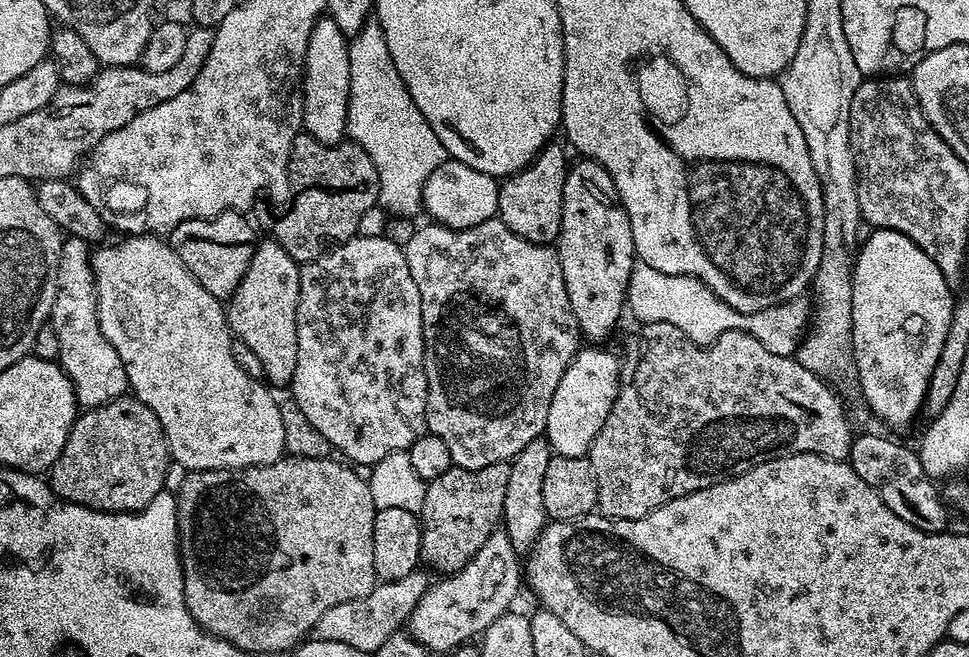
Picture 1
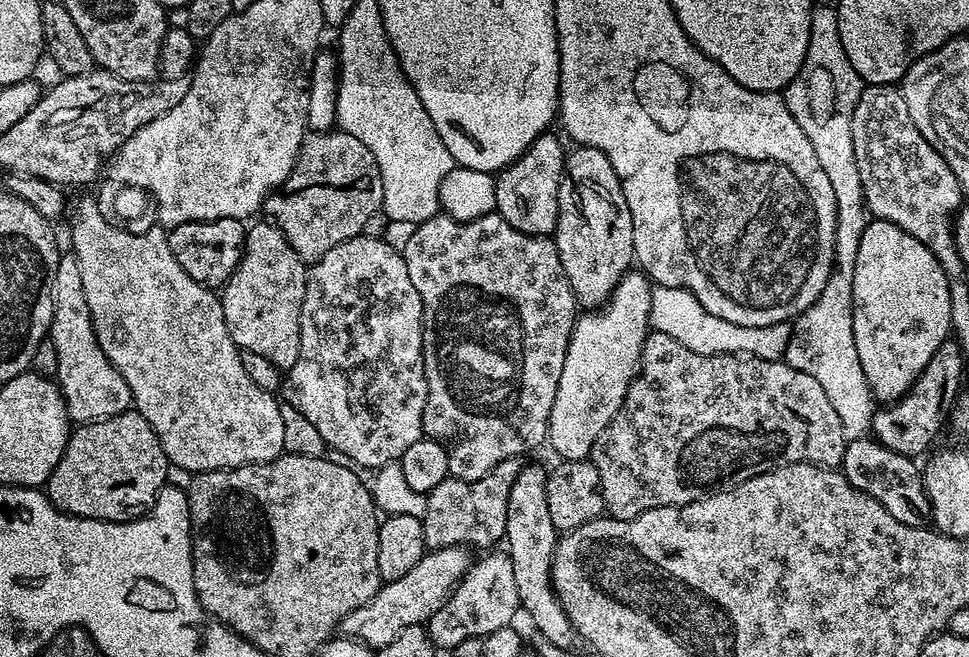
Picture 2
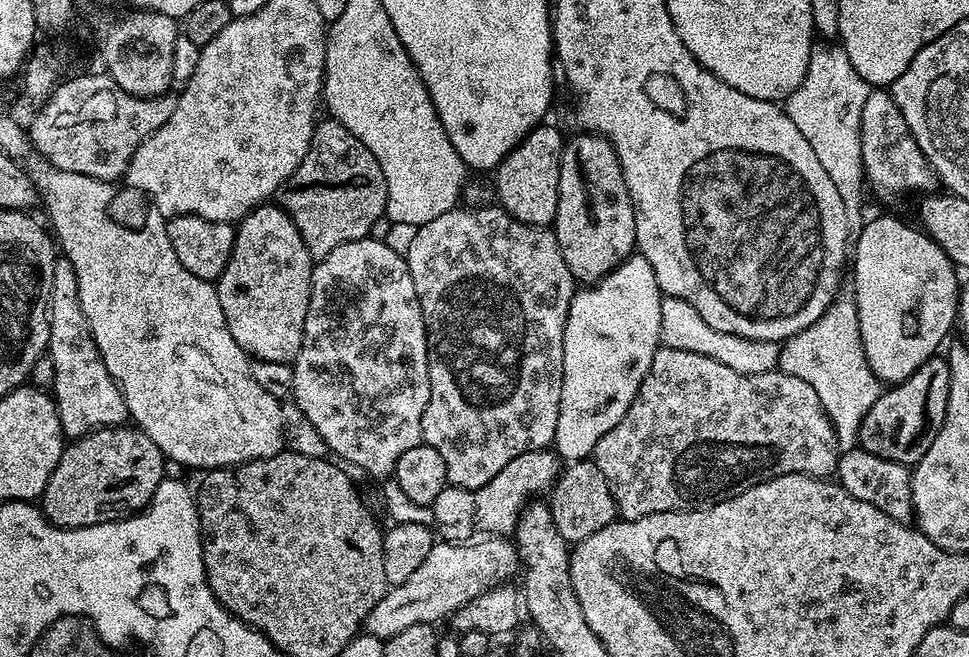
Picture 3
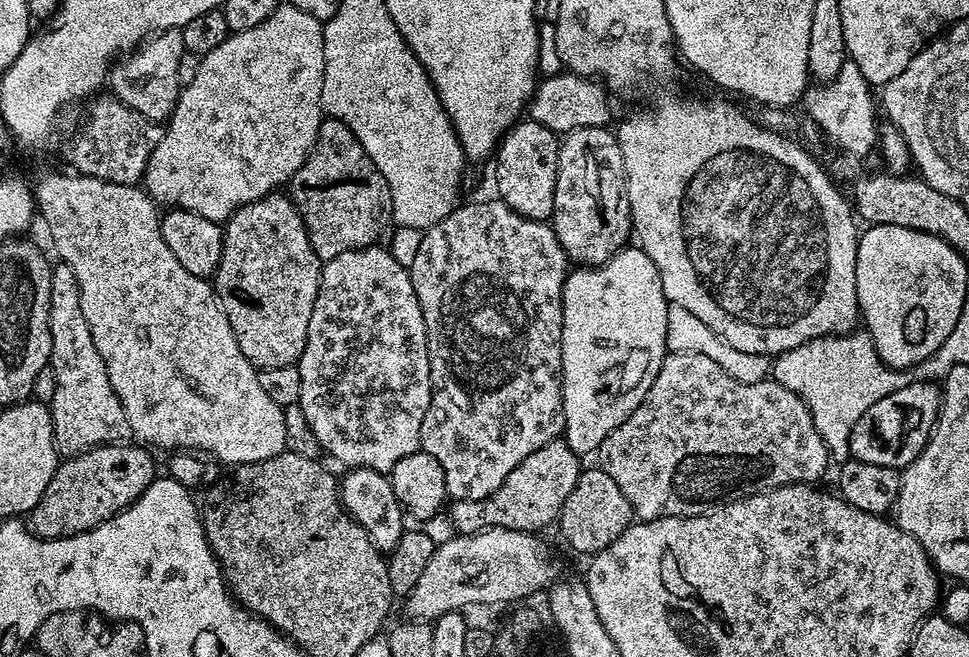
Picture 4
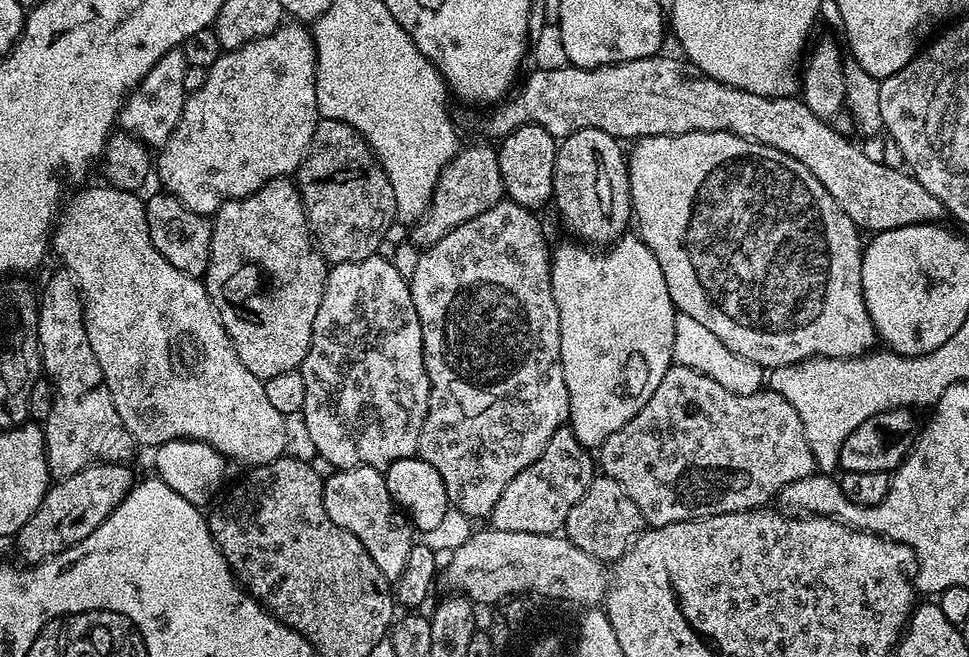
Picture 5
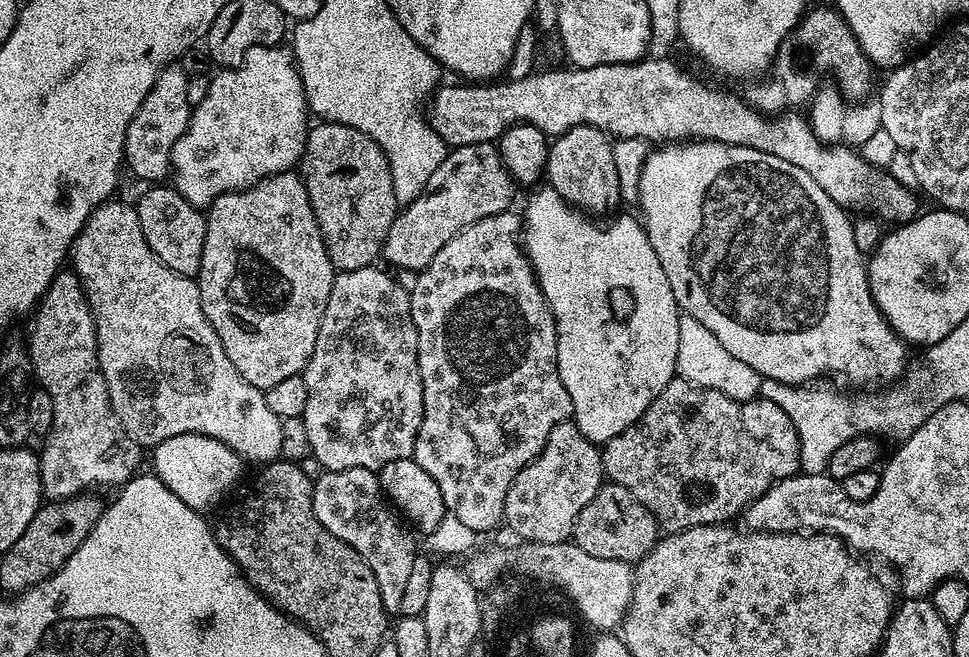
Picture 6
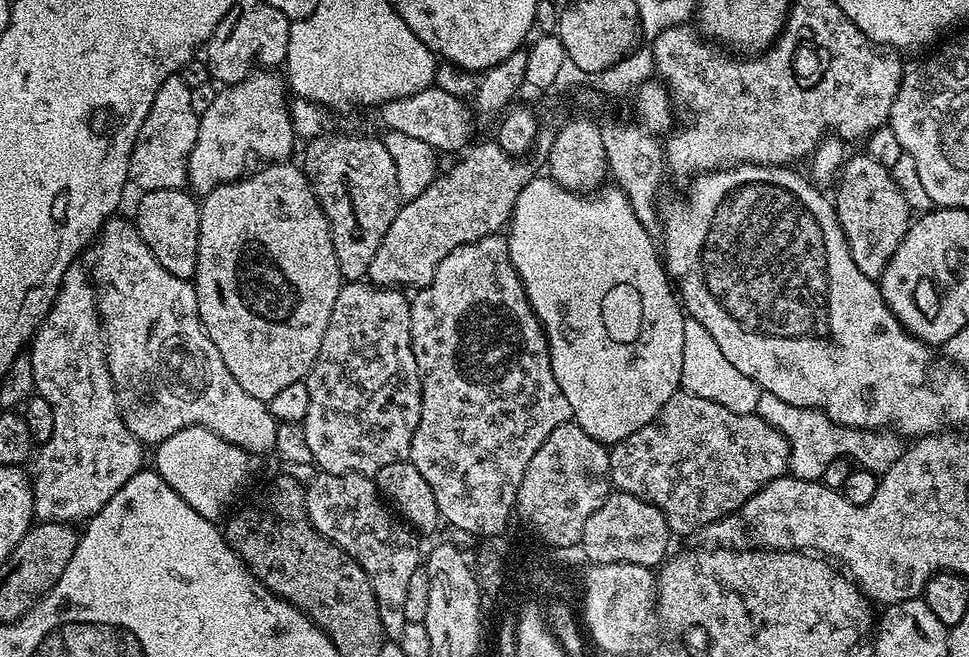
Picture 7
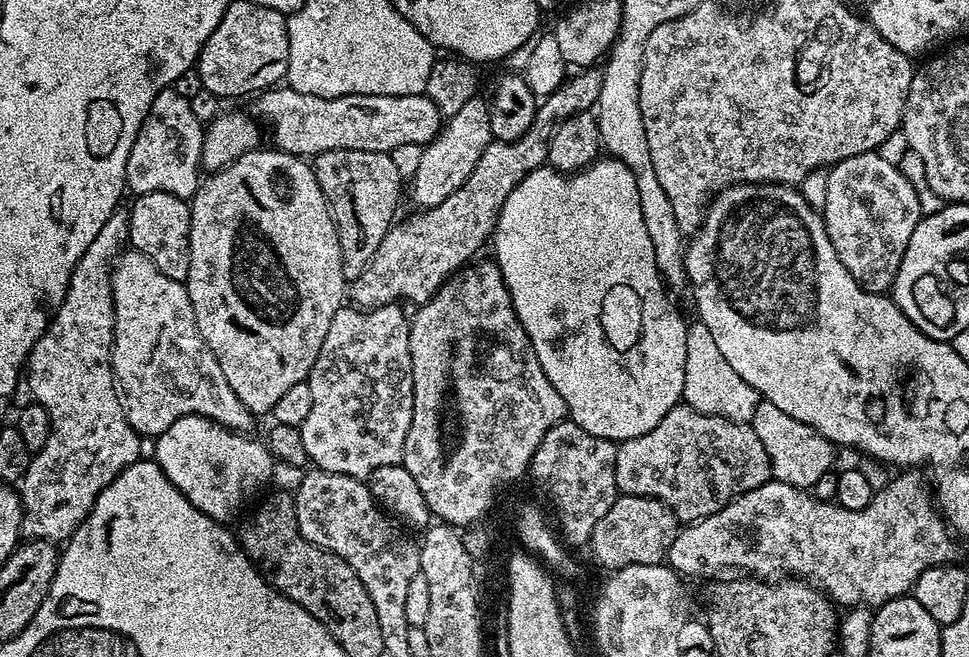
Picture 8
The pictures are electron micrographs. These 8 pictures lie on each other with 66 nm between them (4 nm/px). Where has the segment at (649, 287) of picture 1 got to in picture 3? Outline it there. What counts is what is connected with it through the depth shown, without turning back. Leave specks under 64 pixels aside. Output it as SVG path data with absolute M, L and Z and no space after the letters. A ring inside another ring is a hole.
M664 296L662 299L660 339L663 347L690 350L694 354L714 358L714 362L722 362L722 366L730 366L730 370L738 370L738 374L743 376L777 371L780 362L780 344L777 341L738 338L734 334L714 330L714 326L702 322L702 314L698 314L690 302L673 296Z

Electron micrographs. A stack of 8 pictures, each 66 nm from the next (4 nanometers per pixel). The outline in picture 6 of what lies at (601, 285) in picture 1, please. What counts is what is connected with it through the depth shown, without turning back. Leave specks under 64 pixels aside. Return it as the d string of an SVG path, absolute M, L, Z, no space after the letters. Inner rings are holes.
M583 124L555 137L548 149L547 183L567 204L593 218L607 217L622 204L612 145L613 141L605 133Z

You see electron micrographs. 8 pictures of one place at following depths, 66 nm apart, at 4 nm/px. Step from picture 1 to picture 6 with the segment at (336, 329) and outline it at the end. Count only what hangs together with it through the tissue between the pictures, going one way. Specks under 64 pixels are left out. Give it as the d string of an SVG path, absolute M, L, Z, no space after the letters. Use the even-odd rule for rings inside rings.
M380 266L359 268L349 272L340 272L333 279L330 290L330 302L326 302L326 314L322 314L322 326L318 326L318 342L314 342L314 354L302 373L306 382L306 434L310 434L311 459L317 460L321 469L350 470L351 468L371 468L378 470L386 466L386 462L394 462L398 458L409 458L414 450L414 442L424 417L424 391L422 390L422 374L418 370L418 330L412 317L412 297L409 289L404 288L391 276L391 271L383 272Z

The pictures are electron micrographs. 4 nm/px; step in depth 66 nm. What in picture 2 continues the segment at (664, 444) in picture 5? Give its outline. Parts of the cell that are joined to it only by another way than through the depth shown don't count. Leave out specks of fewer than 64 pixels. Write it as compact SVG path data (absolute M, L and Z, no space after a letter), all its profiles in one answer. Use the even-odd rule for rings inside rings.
M649 331L642 346L640 366L626 390L626 398L618 414L614 414L610 426L606 426L602 434L598 434L598 442L594 442L590 459L592 465L598 470L604 512L614 520L632 520L651 508L682 506L706 498L714 492L724 492L758 474L787 464L818 464L822 468L839 469L844 463L848 441L844 437L844 427L837 412L834 411L834 406L830 403L830 398L826 398L826 390L822 390L822 386L818 386L818 382L814 382L810 374L802 374L802 370L794 370L794 366L785 364L783 360L754 360L731 354L726 356L694 354L694 350L686 350L682 342L674 342L670 334Z

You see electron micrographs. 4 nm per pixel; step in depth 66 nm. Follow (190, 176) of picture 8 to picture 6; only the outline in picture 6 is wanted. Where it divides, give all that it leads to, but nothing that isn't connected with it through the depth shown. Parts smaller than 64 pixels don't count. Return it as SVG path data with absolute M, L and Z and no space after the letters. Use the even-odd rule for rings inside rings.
M179 63L166 66L154 82L150 94L138 106L138 112L126 130L124 159L126 168L144 182L164 182L169 179L172 170L172 151L174 142L182 138L186 126L192 117L194 105L186 102L186 82L188 75L183 72Z

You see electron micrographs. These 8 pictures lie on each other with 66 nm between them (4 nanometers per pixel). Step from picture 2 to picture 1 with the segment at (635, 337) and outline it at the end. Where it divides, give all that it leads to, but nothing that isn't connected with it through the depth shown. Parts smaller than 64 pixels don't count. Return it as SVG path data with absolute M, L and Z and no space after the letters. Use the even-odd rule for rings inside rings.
M584 346L577 351L570 366L566 366L562 382L558 382L558 390L554 390L544 427L548 445L555 455L587 457L594 438L598 438L598 430L602 430L602 422L606 422L606 414L610 414L610 406L614 406L620 385L620 361L617 353L615 356L607 352L604 346Z

